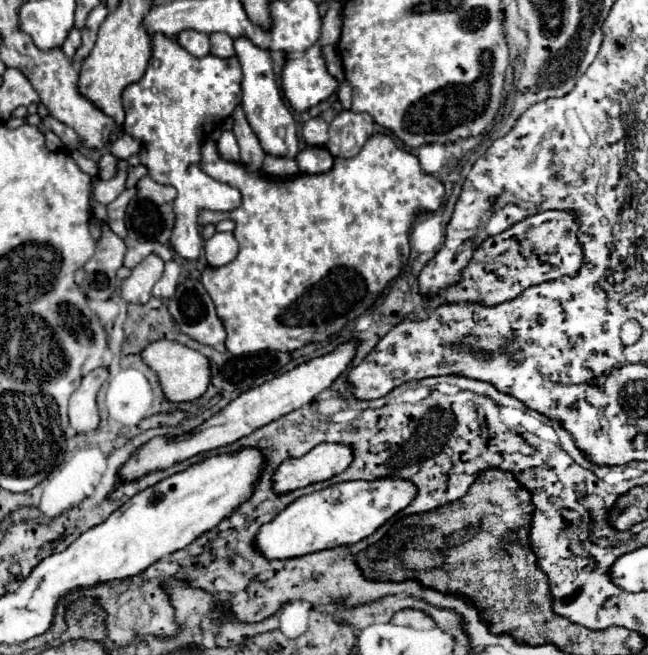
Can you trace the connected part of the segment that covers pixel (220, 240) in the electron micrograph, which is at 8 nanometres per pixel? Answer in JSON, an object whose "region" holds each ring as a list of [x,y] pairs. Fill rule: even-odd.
{"region":[[[216,232],[204,246],[210,266],[224,266],[238,254],[238,242],[232,232]]]}

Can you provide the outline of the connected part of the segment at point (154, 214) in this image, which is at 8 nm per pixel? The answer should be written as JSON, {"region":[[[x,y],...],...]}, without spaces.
{"region":[[[150,176],[138,180],[138,194],[126,208],[128,232],[138,240],[168,244],[174,228],[176,188],[154,182]]]}

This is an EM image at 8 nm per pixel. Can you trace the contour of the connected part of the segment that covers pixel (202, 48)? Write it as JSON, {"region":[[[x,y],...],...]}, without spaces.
{"region":[[[184,30],[178,34],[178,44],[186,48],[192,56],[206,56],[210,52],[210,40],[206,34],[196,30]]]}

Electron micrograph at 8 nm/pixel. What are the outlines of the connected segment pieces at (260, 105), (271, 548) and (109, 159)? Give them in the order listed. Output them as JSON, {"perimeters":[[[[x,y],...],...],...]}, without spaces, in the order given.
{"perimeters":[[[[236,38],[234,40],[234,48],[236,48],[236,56],[240,60],[242,74],[244,74],[244,78],[242,78],[242,108],[246,112],[246,118],[248,118],[252,130],[256,132],[264,152],[268,152],[272,156],[294,158],[298,154],[296,122],[292,118],[290,110],[286,108],[286,104],[282,102],[280,90],[278,90],[276,80],[274,80],[270,54],[266,50],[254,46],[246,38]]],[[[384,476],[378,480],[352,480],[332,484],[320,492],[312,492],[294,500],[272,522],[264,524],[256,536],[256,548],[270,560],[296,558],[310,552],[356,544],[384,526],[394,514],[404,510],[418,496],[418,486],[400,476]]],[[[106,152],[100,160],[98,160],[98,178],[100,180],[110,180],[112,176],[114,176],[114,172],[116,172],[116,158],[110,154],[110,152]]]]}

